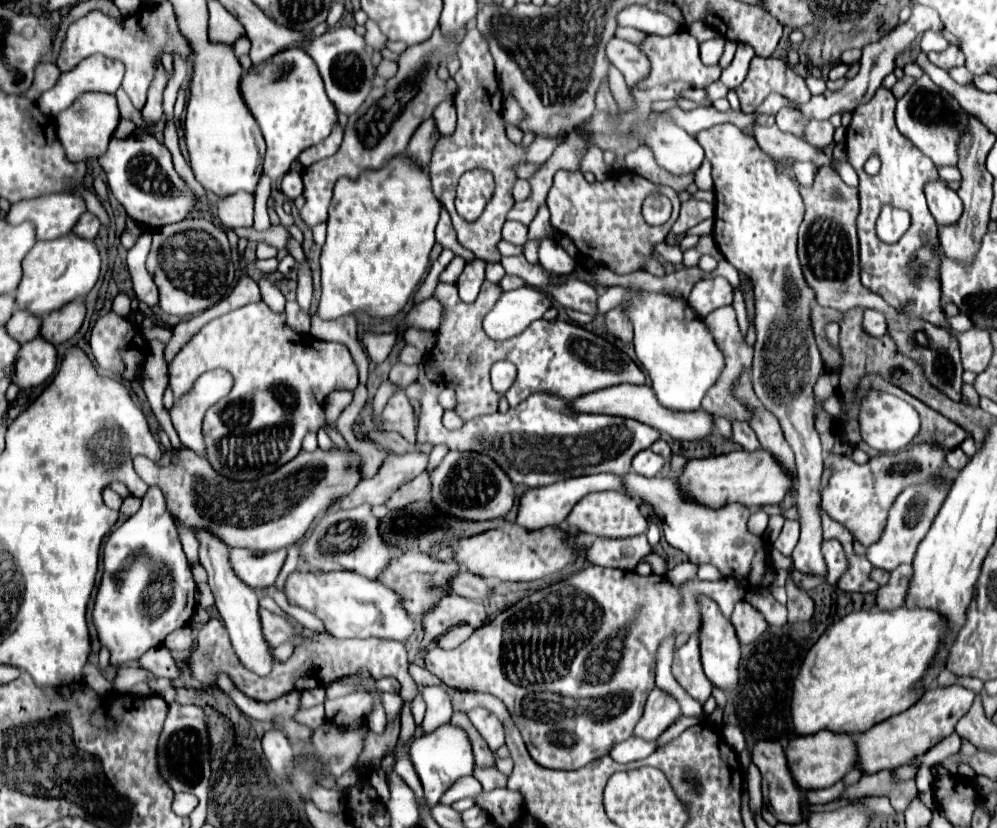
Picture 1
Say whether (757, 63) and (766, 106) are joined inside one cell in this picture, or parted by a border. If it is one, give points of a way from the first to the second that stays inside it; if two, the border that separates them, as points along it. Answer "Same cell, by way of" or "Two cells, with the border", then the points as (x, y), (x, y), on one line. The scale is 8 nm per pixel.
Two cells, with the border (755, 112), (759, 105), (770, 94), (773, 93), (789, 98), (790, 100), (798, 103), (799, 105)

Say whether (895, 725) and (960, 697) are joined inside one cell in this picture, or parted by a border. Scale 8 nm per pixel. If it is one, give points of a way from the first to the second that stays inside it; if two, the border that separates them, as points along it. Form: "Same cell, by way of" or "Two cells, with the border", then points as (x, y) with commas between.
Same cell, by way of (913, 725)

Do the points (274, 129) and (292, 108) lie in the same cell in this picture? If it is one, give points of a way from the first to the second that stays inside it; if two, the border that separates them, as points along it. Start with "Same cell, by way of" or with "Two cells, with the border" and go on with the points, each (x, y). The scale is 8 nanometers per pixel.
Same cell, by way of (284, 120)

